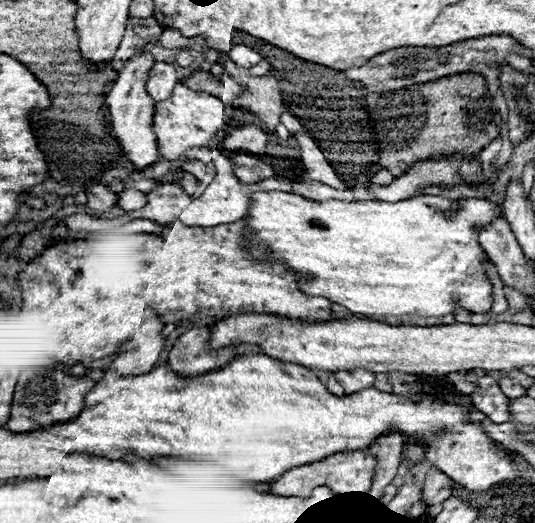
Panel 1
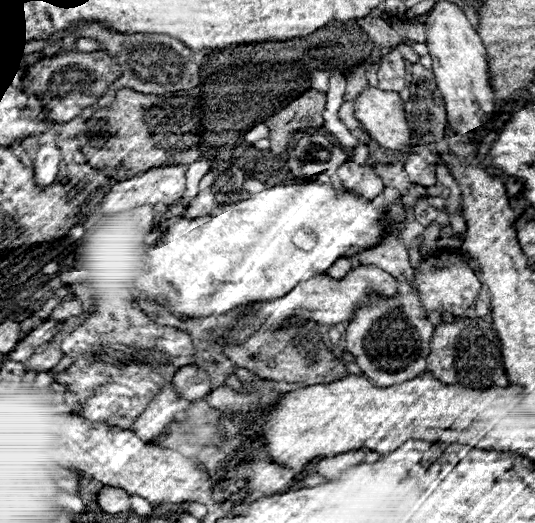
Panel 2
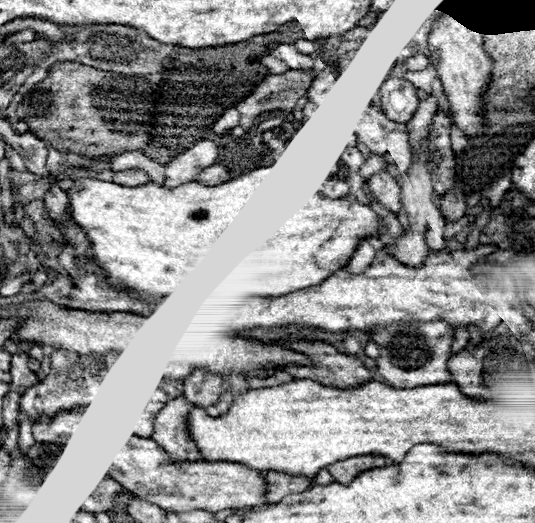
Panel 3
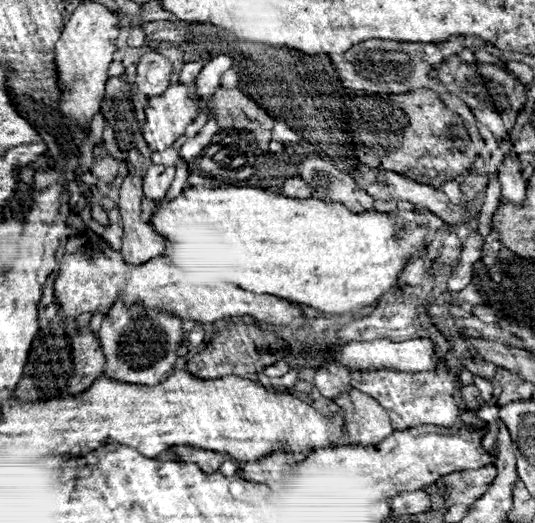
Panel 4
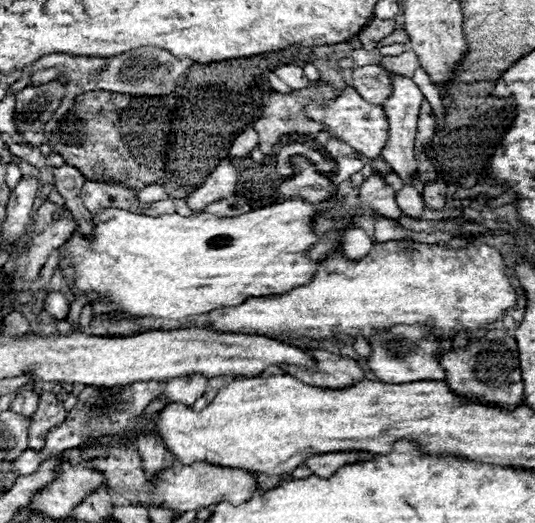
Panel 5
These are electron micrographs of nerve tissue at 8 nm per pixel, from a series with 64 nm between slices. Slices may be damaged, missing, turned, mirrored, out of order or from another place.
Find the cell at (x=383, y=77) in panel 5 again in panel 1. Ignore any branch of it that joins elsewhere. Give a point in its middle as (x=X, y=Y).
(x=162, y=78)

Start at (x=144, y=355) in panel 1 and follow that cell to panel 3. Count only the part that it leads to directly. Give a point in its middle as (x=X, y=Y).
(x=412, y=356)

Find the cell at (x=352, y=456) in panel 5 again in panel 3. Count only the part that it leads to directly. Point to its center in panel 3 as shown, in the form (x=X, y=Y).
(x=342, y=472)

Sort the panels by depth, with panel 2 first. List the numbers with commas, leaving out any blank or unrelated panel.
2, 4, 3, 5, 1

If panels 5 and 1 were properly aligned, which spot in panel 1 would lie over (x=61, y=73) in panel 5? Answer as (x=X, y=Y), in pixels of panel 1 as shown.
(x=493, y=50)

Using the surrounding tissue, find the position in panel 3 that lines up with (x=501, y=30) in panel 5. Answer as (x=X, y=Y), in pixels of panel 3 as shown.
(x=517, y=50)

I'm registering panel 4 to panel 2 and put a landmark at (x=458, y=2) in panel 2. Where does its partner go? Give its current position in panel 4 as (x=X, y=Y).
(x=76, y=8)

